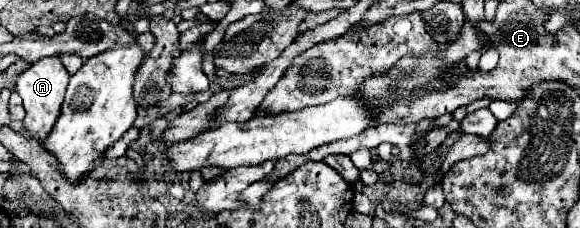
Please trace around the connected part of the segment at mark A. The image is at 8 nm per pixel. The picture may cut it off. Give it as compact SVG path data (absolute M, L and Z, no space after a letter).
M46 56L40 58L38 62L30 64L28 70L24 70L18 76L16 82L16 92L22 96L24 100L24 110L26 110L26 118L24 118L24 126L26 130L36 138L36 140L44 140L48 136L48 130L52 130L52 126L56 124L56 118L60 116L60 106L64 102L64 94L66 94L66 86L68 86L68 70L64 68L60 56Z

